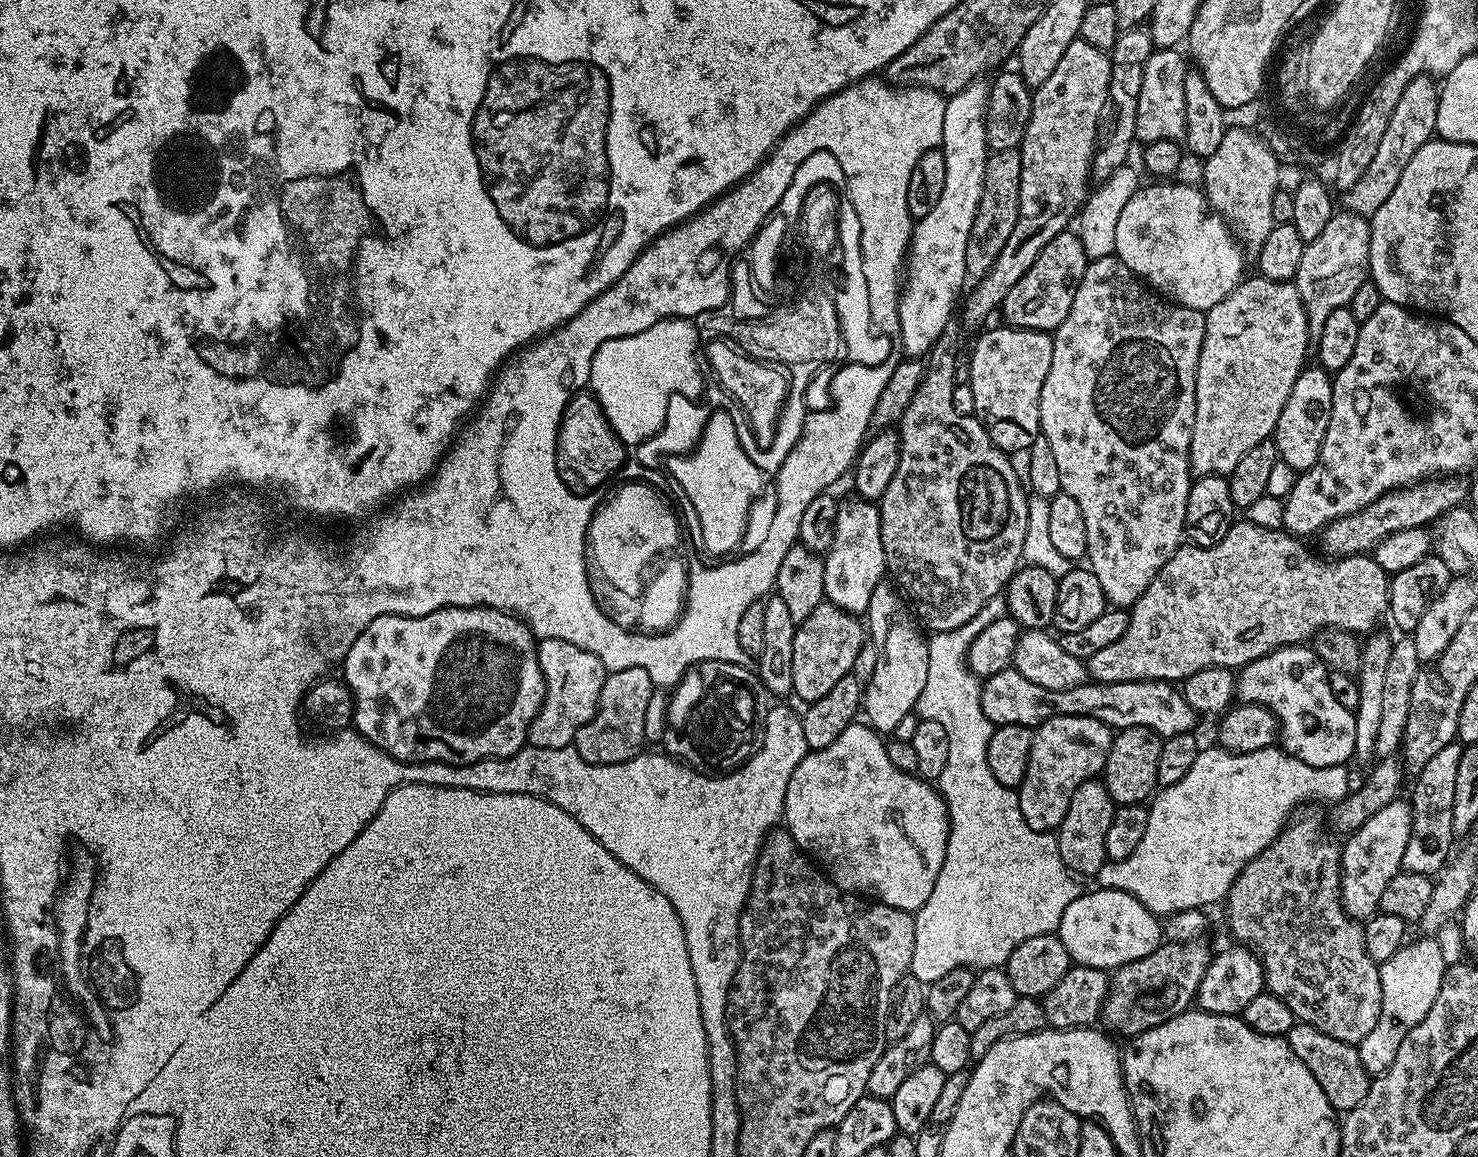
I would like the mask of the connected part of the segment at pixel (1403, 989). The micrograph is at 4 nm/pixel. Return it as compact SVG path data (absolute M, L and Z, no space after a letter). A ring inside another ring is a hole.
M1420 938L1405 943L1404 947L1387 962L1380 965L1380 981L1382 982L1382 1010L1378 1014L1378 1022L1374 1022L1374 1030L1366 1034L1359 1044L1362 1066L1369 1077L1375 1078L1388 1069L1390 1062L1398 1058L1398 1046L1402 1046L1406 1034L1430 1014L1430 1006L1434 1006L1434 998L1438 998L1438 990L1442 990L1442 978L1446 967L1442 958L1442 950L1435 938Z

